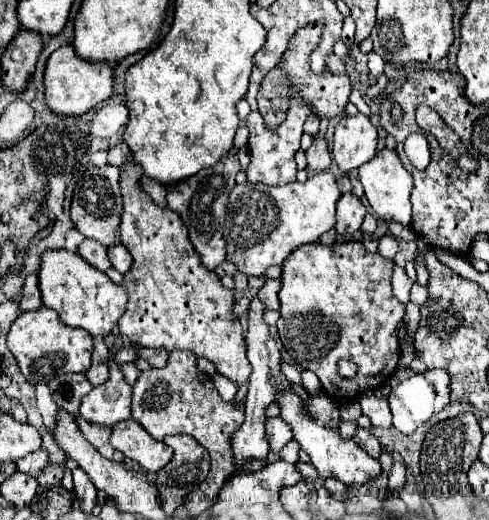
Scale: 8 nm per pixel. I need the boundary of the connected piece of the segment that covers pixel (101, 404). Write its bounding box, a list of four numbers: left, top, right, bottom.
[79,357,131,425]

